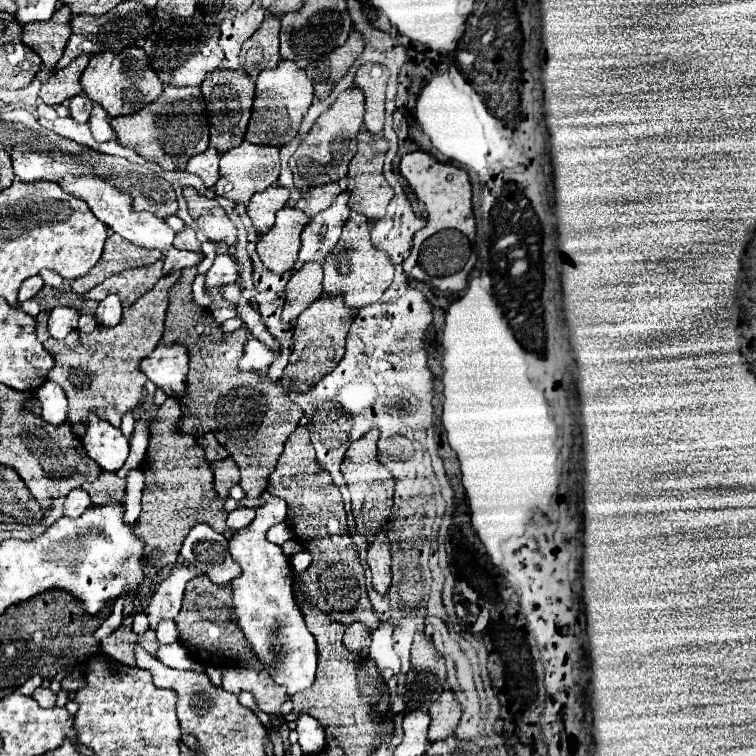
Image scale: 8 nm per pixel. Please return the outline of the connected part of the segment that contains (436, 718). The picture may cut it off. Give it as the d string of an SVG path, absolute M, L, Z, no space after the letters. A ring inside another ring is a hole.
M446 688L442 696L432 704L430 716L432 716L432 728L430 728L430 740L436 742L448 734L452 734L460 722L460 702L456 700L454 692Z

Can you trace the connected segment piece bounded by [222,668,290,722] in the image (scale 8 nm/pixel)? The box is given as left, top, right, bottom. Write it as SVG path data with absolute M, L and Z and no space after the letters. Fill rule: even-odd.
M226 668L222 674L224 688L232 694L240 694L240 690L252 692L258 708L286 722L286 716L280 712L282 704L290 698L286 688L276 684L268 670L248 670L248 668Z

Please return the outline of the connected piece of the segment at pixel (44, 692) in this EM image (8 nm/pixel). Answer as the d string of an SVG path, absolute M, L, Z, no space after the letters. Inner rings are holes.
M38 688L32 696L42 708L54 708L56 706L56 694L50 688Z

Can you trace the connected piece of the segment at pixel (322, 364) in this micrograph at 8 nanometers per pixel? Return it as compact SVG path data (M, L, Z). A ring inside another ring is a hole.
M326 294L320 296L312 306L308 306L298 318L294 326L294 350L290 356L290 366L286 366L286 376L294 380L292 390L306 390L316 384L320 378L330 374L344 356L346 334L356 318L354 310L348 308L340 296L328 298Z

